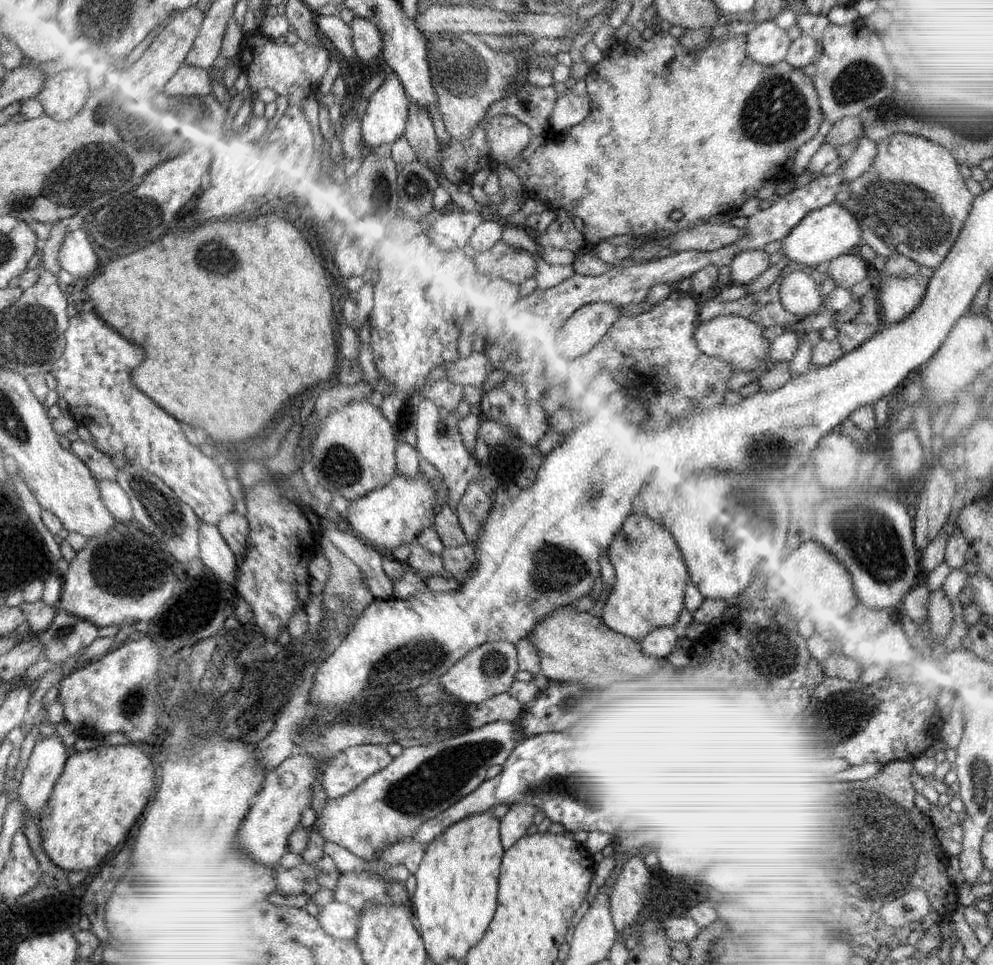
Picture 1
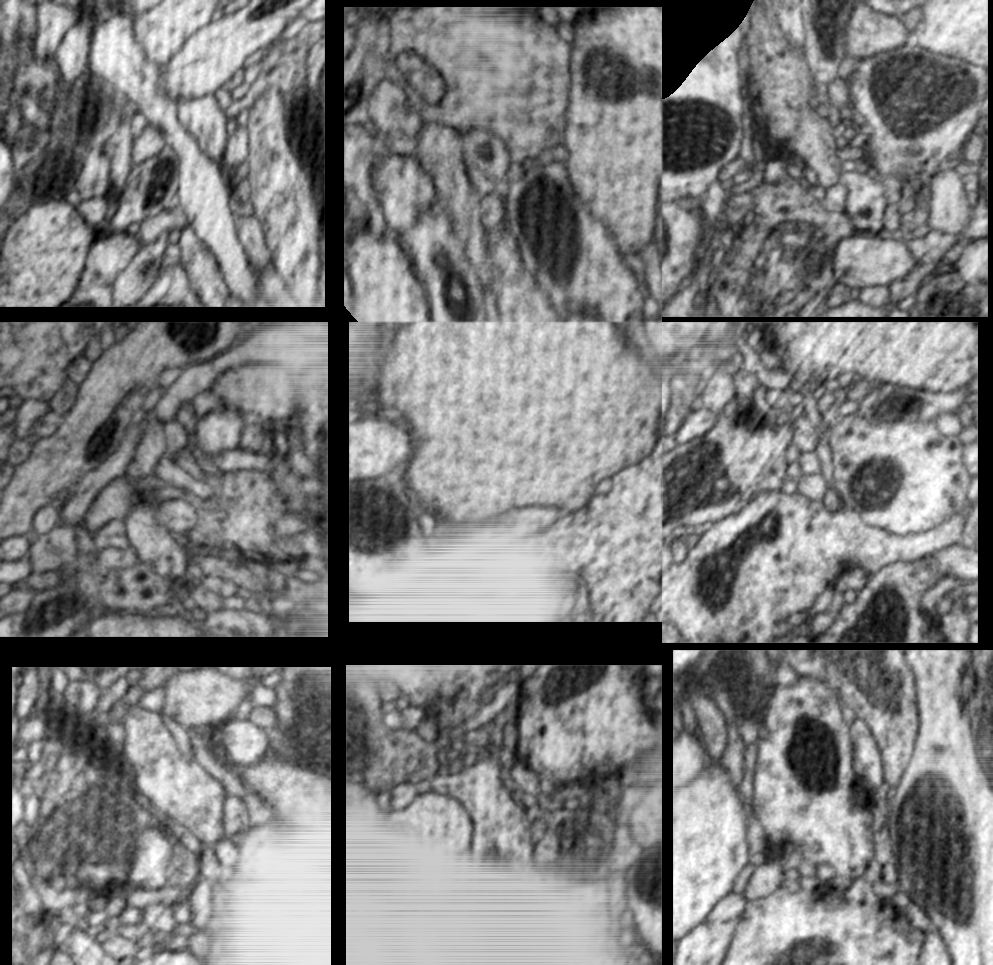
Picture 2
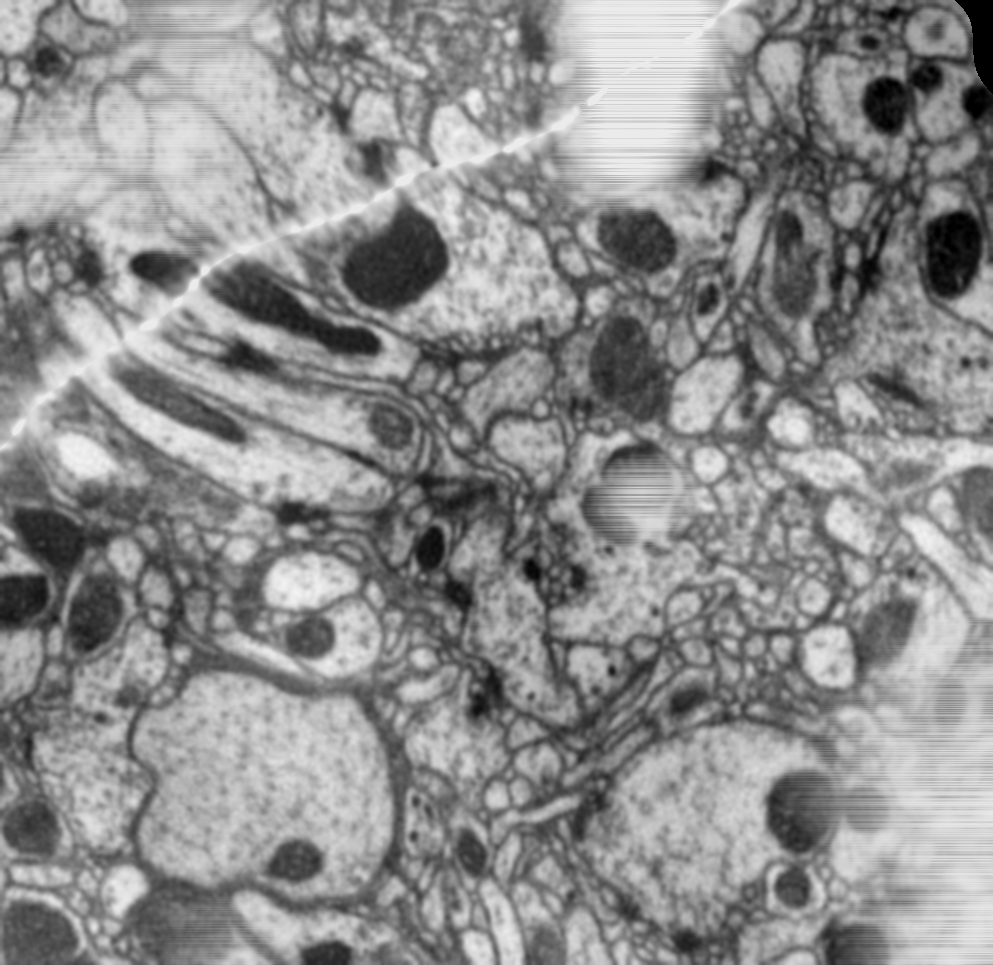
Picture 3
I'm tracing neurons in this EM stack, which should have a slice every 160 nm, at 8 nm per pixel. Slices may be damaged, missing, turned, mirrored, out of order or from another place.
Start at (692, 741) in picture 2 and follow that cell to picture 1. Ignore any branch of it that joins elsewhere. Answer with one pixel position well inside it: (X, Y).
(514, 824)

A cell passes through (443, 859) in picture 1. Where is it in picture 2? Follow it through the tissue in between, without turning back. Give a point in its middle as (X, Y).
(689, 850)

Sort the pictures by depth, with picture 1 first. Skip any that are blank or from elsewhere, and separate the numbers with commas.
1, 3, 2

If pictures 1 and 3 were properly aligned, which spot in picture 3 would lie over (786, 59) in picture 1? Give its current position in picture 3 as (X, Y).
(808, 870)

